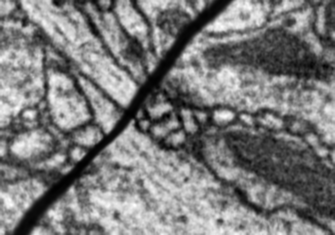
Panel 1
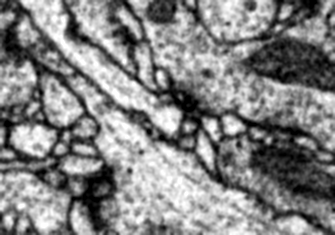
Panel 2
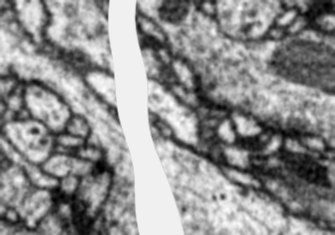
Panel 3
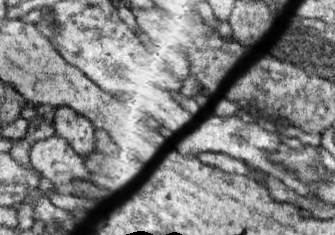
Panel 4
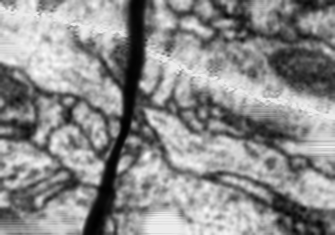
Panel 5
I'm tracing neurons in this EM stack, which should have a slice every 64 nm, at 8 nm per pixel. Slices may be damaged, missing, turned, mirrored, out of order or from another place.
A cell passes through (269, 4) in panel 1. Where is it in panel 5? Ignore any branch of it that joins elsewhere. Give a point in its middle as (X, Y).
(208, 10)

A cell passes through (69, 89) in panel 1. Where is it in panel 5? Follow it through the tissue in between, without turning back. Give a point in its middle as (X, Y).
(94, 125)

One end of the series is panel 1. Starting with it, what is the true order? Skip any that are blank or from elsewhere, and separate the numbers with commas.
1, 2, 3, 4, 5

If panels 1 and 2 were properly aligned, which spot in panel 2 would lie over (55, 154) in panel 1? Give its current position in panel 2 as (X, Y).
(48, 148)

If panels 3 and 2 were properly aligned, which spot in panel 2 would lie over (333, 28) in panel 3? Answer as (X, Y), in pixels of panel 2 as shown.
(322, 28)

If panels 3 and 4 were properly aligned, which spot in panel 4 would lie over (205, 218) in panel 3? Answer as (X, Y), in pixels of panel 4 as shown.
(165, 198)

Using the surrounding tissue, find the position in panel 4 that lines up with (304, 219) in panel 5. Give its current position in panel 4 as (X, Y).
(306, 206)

